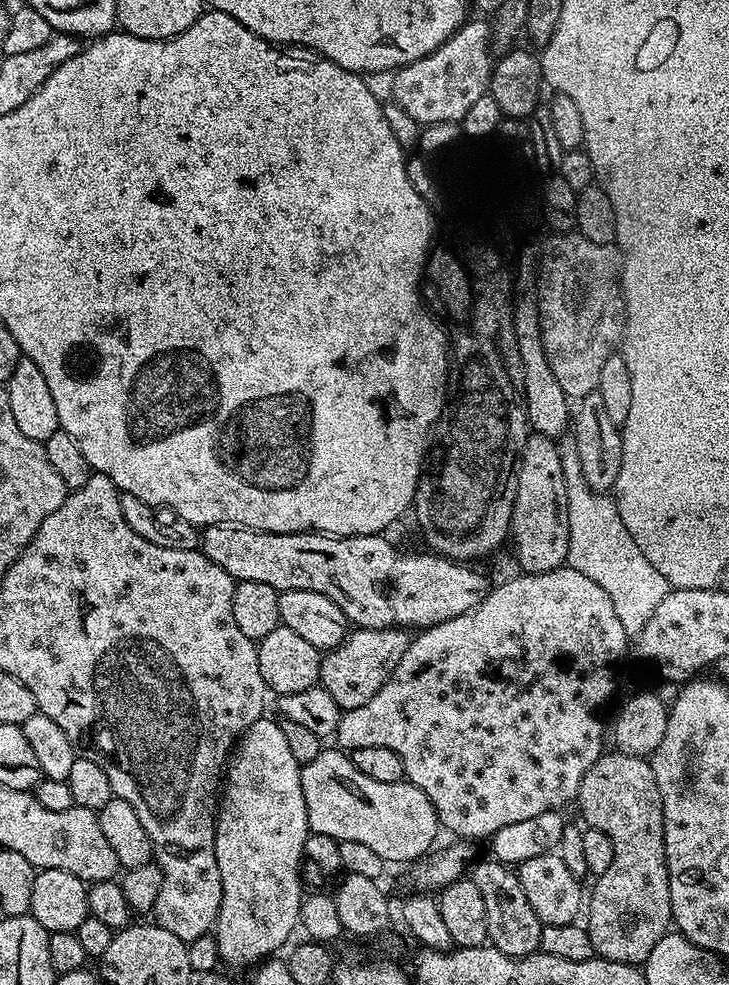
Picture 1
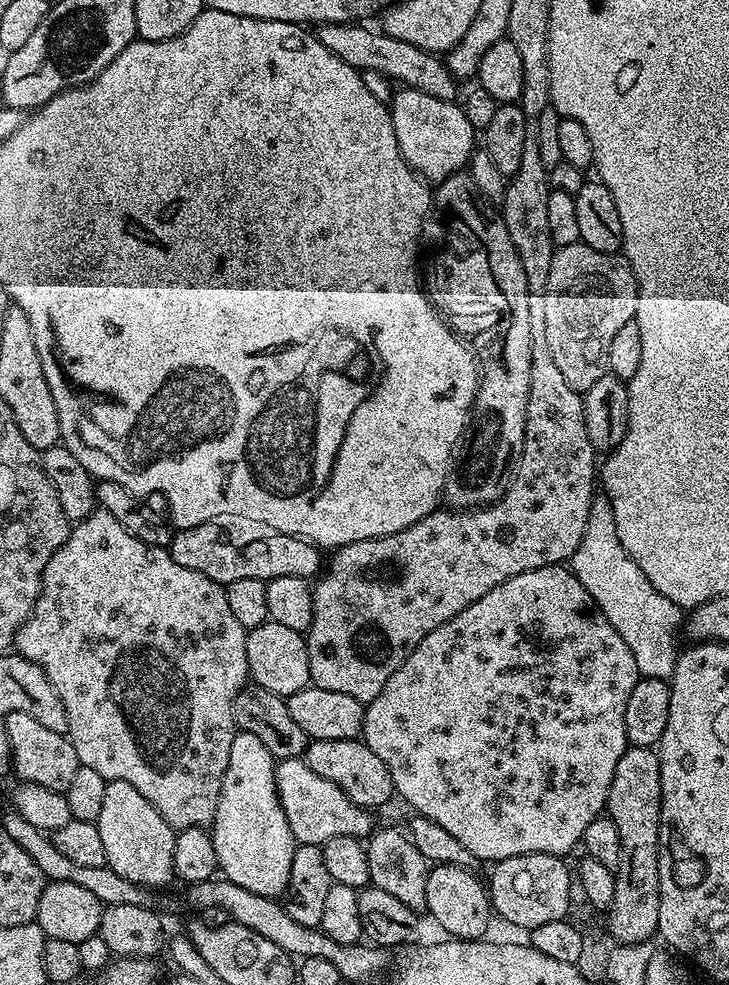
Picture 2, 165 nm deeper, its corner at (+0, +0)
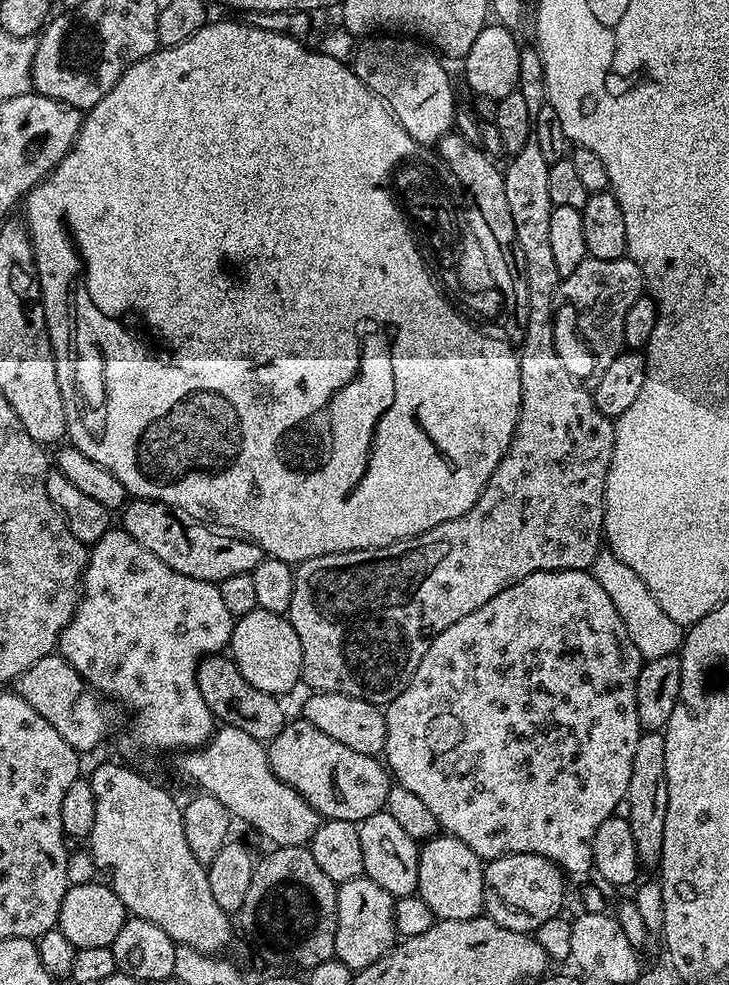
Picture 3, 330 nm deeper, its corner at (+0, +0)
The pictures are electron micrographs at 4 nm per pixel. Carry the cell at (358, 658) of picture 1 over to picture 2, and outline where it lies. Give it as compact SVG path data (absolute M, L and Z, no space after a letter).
M535 124L533 128L526 128L522 162L507 181L502 201L502 219L526 274L532 339L524 441L510 486L494 504L471 510L437 510L406 530L342 544L331 553L332 561L329 564L327 561L312 589L314 618L306 633L310 681L317 688L334 690L334 694L350 694L350 698L358 698L368 705L382 694L382 686L386 686L390 674L408 659L426 634L462 614L466 606L478 602L482 594L490 594L494 586L502 586L502 582L523 572L571 561L574 550L578 550L578 542L582 542L586 518L590 518L590 506L598 488L598 453L590 442L590 434L586 434L581 393L575 392L566 378L562 378L550 355L550 346L546 346L544 291L550 278L550 262L557 250L550 238L550 221L546 218L549 171L538 151L538 126Z

